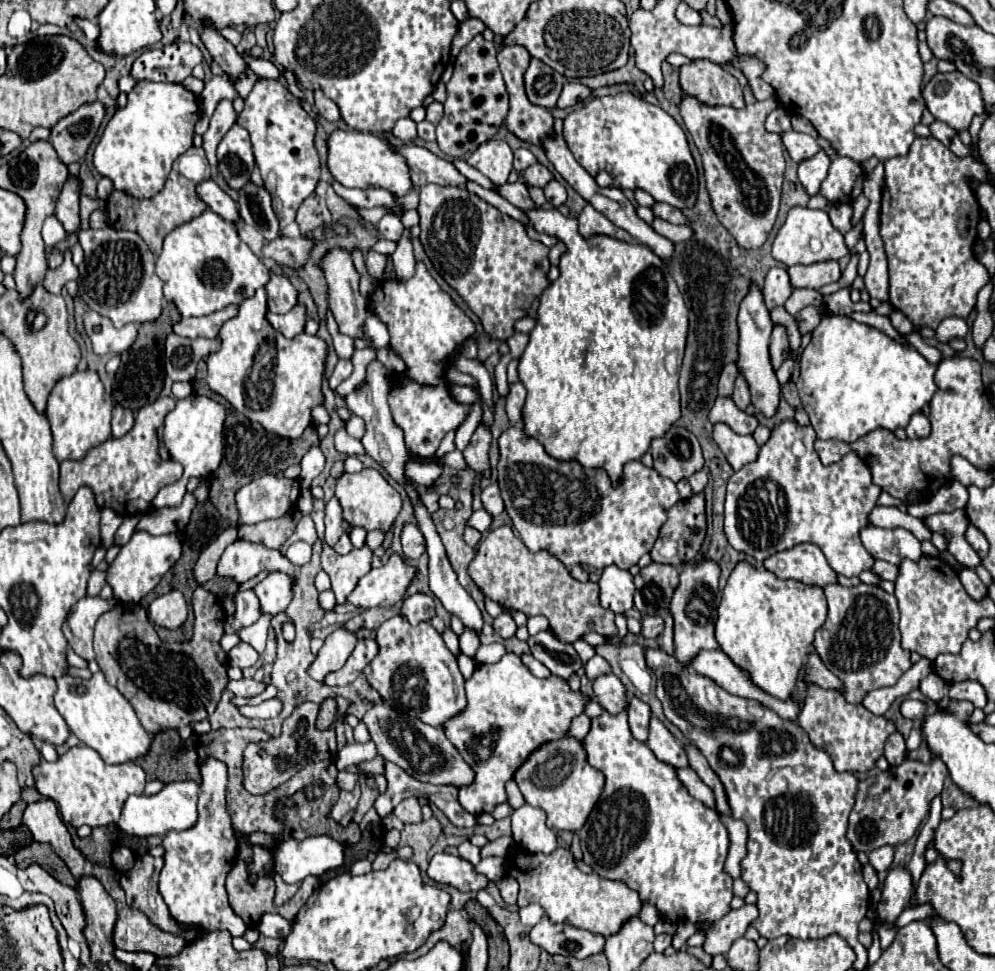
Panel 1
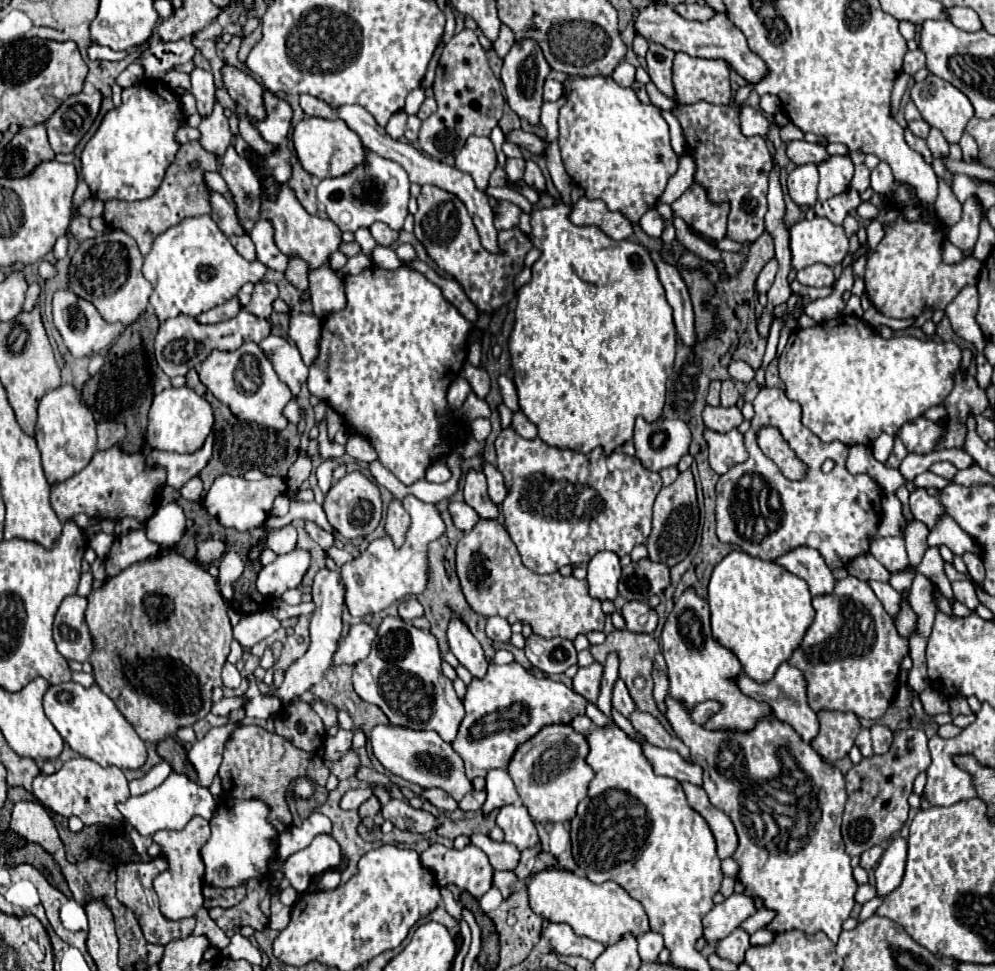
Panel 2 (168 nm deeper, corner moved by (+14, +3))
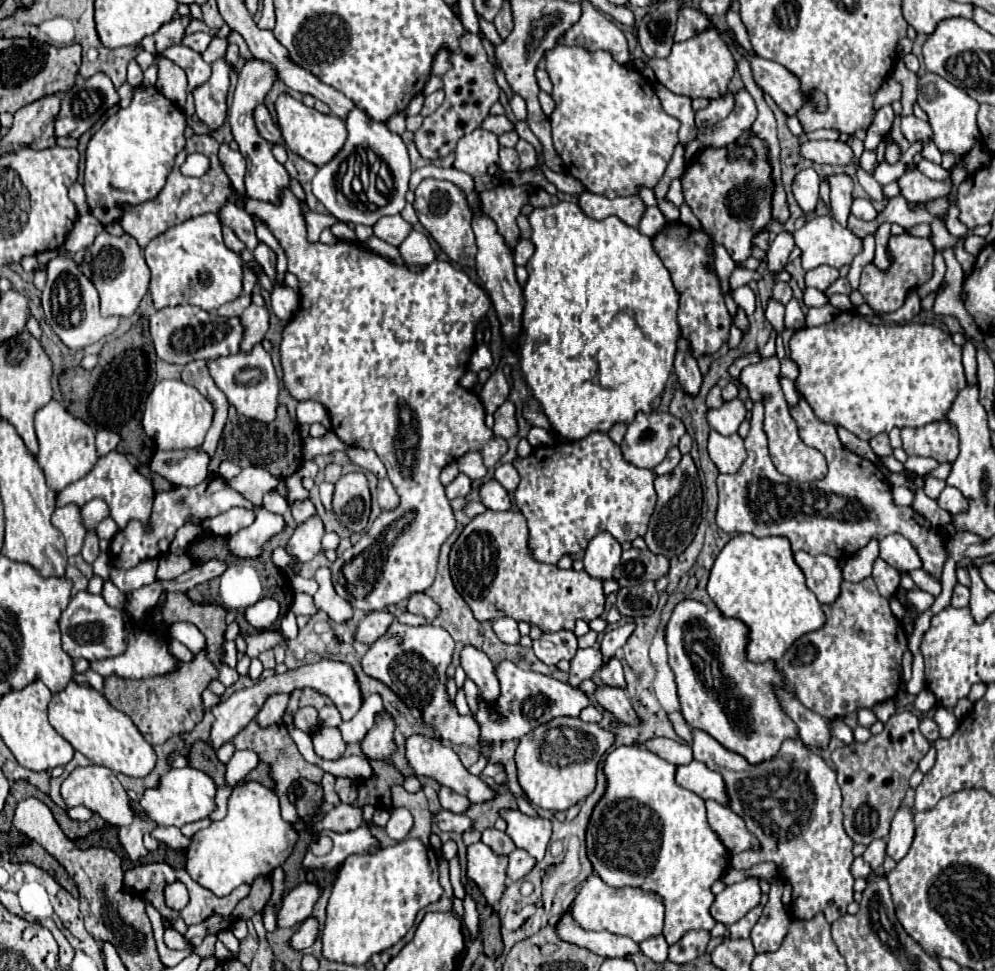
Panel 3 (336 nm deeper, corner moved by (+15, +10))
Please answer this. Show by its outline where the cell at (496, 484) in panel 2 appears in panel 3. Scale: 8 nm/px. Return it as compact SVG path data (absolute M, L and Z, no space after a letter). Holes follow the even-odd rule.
M511 464L511 476L505 476L503 468L497 468L495 478L497 478L497 480L503 484L503 488L505 488L507 492L515 492L515 488L517 488L517 486L519 486L519 482L521 482L519 472L515 470L515 466L513 466L513 464Z

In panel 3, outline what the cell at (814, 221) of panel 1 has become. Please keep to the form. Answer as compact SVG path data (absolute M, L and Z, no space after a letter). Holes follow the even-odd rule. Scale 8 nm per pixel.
M817 216L793 232L795 244L801 248L805 270L821 264L833 268L851 266L853 258L863 250L863 240L831 216Z

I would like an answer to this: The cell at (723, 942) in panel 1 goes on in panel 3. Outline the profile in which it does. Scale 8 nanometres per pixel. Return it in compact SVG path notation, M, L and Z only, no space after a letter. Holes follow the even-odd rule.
M747 878L739 884L727 886L721 894L717 894L711 906L711 914L717 922L731 926L739 918L743 918L751 908L755 908L759 904L759 898L761 898L759 878Z

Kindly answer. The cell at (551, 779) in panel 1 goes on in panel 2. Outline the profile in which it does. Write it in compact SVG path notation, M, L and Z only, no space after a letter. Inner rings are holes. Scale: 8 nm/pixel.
M548 725L516 749L508 765L510 777L536 823L566 823L574 817L578 803L586 797L588 785L594 779L594 769L586 763L586 753L586 735L576 733L568 725Z

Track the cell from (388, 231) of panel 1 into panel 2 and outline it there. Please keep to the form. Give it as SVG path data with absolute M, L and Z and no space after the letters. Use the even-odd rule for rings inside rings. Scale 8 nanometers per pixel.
M376 221L376 223L370 225L370 233L376 239L376 243L378 245L384 245L384 247L392 245L396 241L396 237L398 237L396 231L392 231L386 223L380 223L380 221Z

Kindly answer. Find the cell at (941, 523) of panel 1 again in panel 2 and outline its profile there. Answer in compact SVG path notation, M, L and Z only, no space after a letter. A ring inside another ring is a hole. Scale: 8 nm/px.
M916 489L910 493L910 511L914 519L922 521L930 531L936 527L938 519L946 515L946 509L938 497L930 497L924 489Z

